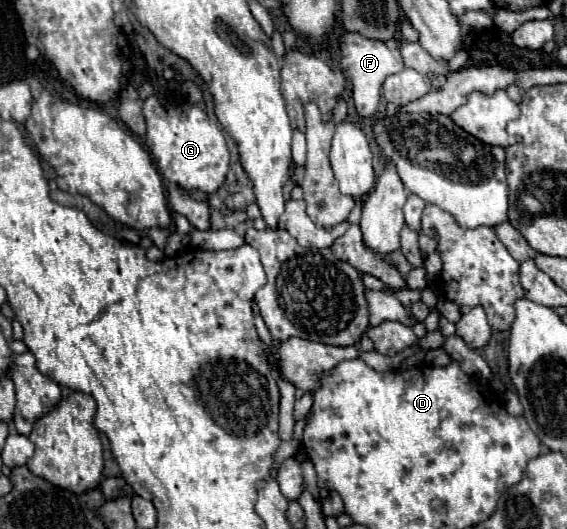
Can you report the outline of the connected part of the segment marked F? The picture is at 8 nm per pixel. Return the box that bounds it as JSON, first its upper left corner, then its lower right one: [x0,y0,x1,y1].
[341,32,403,116]

